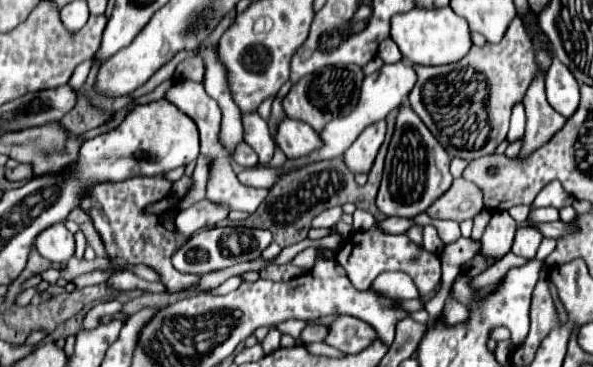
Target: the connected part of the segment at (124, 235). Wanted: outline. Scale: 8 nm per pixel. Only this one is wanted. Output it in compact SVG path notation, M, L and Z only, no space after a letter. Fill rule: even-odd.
M140 176L140 178L126 178L120 182L102 182L102 184L94 184L80 198L80 208L94 222L94 228L106 246L106 256L112 268L144 264L152 268L156 274L160 274L160 282L164 284L166 292L174 294L196 286L198 276L186 276L174 270L170 258L178 248L176 234L168 232L164 226L158 224L154 214L146 212L150 204L156 204L158 200L166 198L170 190L172 190L172 180L168 180L166 176L150 176L150 178Z

